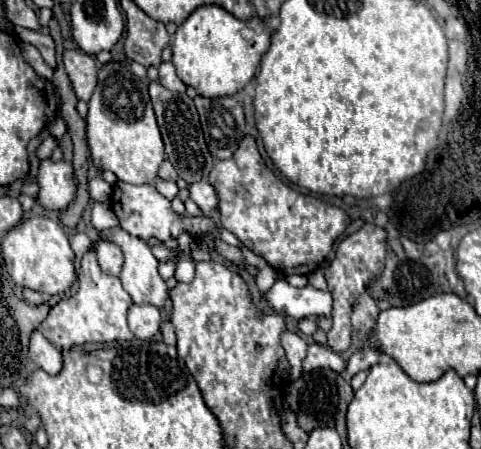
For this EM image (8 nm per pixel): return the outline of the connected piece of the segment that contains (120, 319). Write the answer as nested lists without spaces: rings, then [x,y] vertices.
[[[94,249],[84,253],[78,275],[80,275],[78,293],[70,299],[56,303],[50,309],[44,323],[40,325],[40,333],[44,333],[44,337],[48,337],[48,341],[52,341],[52,345],[56,345],[56,349],[60,349],[62,353],[72,349],[74,345],[84,345],[84,343],[118,342],[123,345],[125,342],[132,341],[134,333],[128,329],[128,323],[126,323],[126,313],[128,313],[128,307],[132,305],[132,299],[122,289],[122,283],[118,277],[104,275],[100,271]]]

